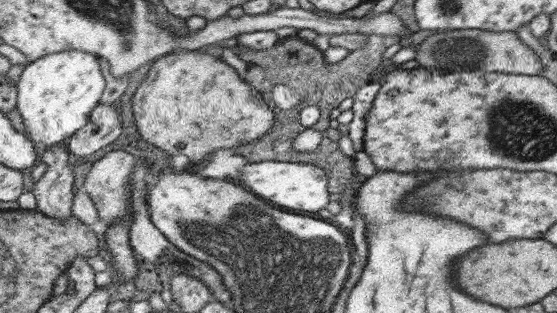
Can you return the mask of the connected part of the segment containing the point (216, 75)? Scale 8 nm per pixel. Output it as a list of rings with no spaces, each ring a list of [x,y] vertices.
[[[203,49],[187,53],[167,54],[158,59],[148,70],[146,78],[132,97],[132,111],[139,132],[148,143],[168,155],[186,155],[194,162],[204,159],[218,149],[236,149],[262,140],[275,126],[275,109],[268,108],[261,92],[221,59],[214,58]]]

